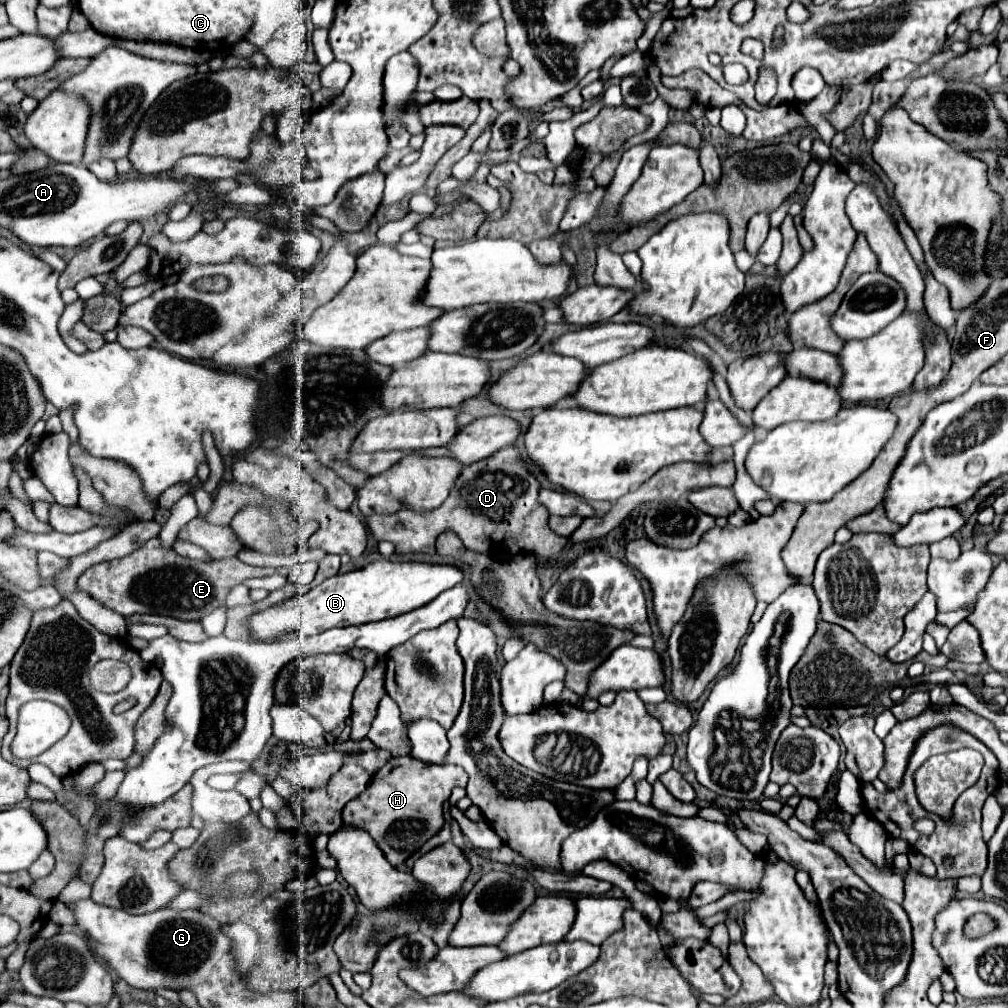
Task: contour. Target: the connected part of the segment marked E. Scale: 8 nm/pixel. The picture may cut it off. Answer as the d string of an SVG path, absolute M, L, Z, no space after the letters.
M152 538L122 560L102 562L88 568L78 580L78 590L122 616L162 614L182 620L202 620L206 614L210 614L210 610L216 610L222 606L222 602L226 602L232 586L246 578L262 578L276 572L276 568L250 566L238 558L212 562L182 558L172 550L162 550L158 538Z

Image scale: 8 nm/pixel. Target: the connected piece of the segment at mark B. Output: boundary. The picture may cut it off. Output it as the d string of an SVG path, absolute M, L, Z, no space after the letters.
M376 560L368 566L336 574L324 580L320 586L312 588L304 596L296 596L262 612L256 612L248 620L248 632L258 640L272 640L284 632L300 632L304 636L314 636L330 628L366 624L376 620L386 620L412 612L428 602L432 602L444 590L460 584L464 570L452 564L428 564L428 562L390 562Z

